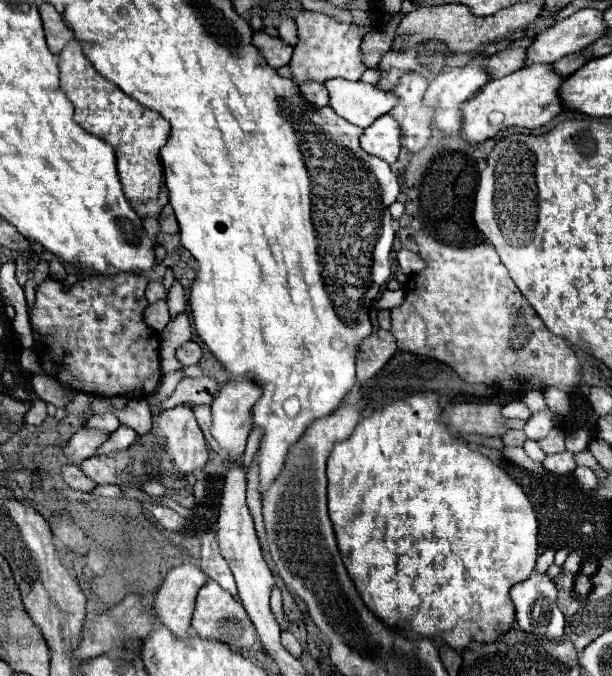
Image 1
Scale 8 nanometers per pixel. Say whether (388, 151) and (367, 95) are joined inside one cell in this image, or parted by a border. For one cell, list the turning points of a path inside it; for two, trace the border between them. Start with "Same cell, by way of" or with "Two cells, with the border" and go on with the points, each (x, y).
Two cells, with the border (364, 129), (366, 129), (372, 122), (374, 122), (374, 120), (377, 120), (380, 116), (390, 113)

